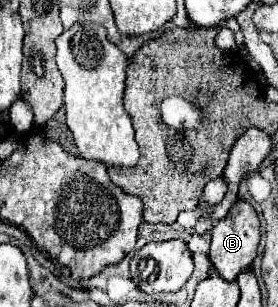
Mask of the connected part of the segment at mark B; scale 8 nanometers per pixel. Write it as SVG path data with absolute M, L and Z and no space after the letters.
M234 202L228 216L216 222L212 228L212 244L208 254L210 262L226 282L234 282L240 272L252 268L258 242L260 242L260 222L256 210L248 202Z

